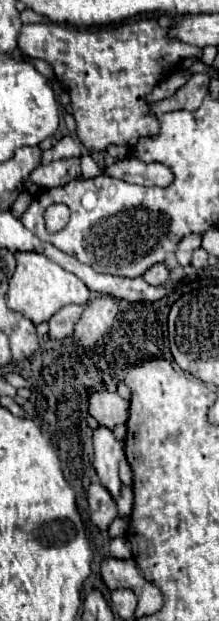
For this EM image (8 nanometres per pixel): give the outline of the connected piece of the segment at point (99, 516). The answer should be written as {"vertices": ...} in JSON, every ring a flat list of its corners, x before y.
{"vertices":[[91,483,87,491,87,501,89,501,89,517,93,525,97,525,99,529,107,529,109,523,117,517,117,505,111,493,101,483]]}

